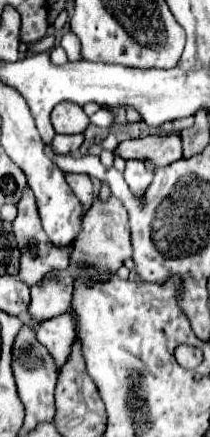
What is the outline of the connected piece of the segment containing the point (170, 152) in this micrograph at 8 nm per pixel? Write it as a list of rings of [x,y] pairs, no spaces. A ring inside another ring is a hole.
[[[179,133],[169,135],[147,135],[143,139],[129,139],[121,141],[115,149],[117,155],[123,159],[147,159],[153,167],[165,167],[173,161],[182,158],[182,140]]]

